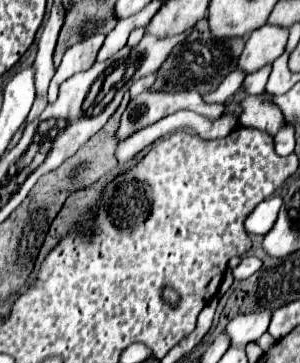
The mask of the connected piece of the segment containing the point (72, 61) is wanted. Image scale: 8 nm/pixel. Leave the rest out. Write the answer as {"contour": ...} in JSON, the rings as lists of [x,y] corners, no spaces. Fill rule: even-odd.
{"contour":[[[91,36],[89,40],[83,40],[75,46],[71,46],[65,54],[63,54],[63,60],[51,80],[51,86],[49,86],[49,104],[53,104],[57,100],[57,90],[61,86],[61,82],[65,82],[69,76],[77,74],[77,72],[83,72],[83,70],[89,70],[89,66],[93,66],[95,62],[95,56],[97,56],[97,50],[101,48],[105,36]]]}

